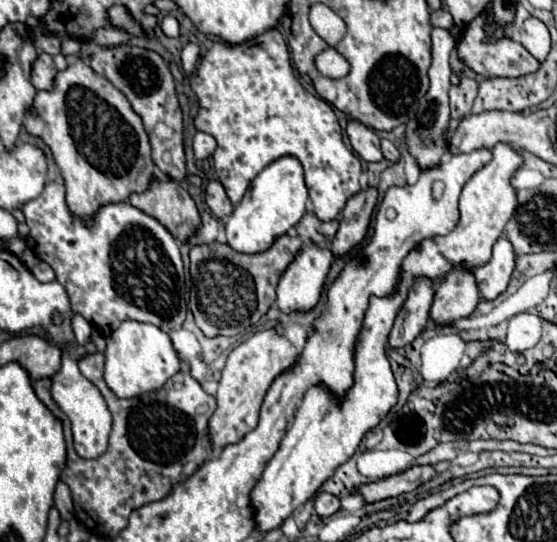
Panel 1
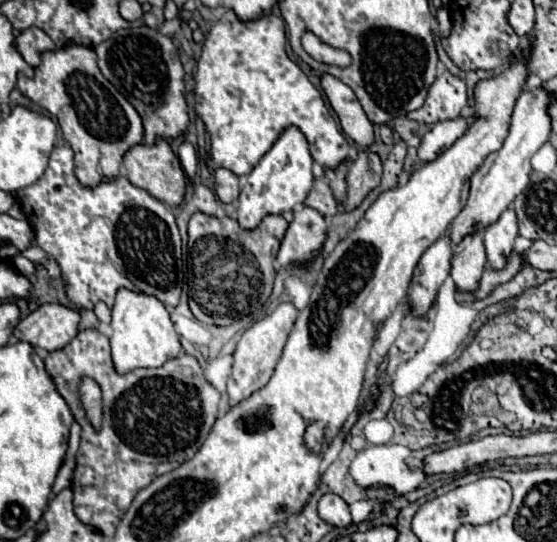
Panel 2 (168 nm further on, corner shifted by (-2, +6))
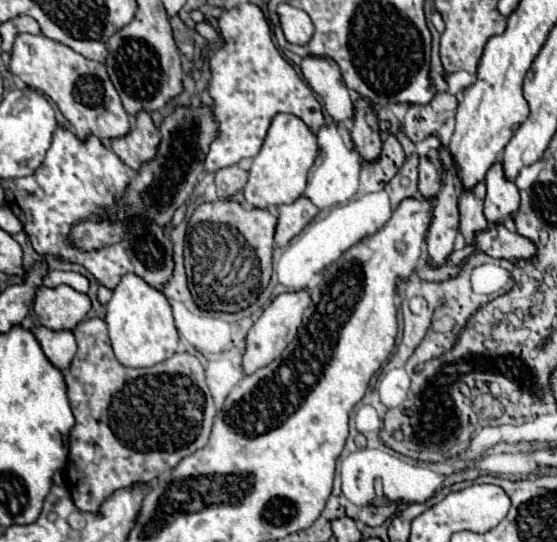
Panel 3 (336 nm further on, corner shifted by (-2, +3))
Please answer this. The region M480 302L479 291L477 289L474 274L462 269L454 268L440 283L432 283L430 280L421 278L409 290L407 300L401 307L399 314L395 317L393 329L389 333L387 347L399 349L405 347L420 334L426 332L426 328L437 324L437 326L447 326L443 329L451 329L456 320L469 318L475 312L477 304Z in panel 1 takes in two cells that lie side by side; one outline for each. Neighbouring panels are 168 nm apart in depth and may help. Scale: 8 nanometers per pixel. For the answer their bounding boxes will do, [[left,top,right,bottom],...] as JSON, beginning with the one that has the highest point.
[[429,267,480,329],[387,278,436,347]]

